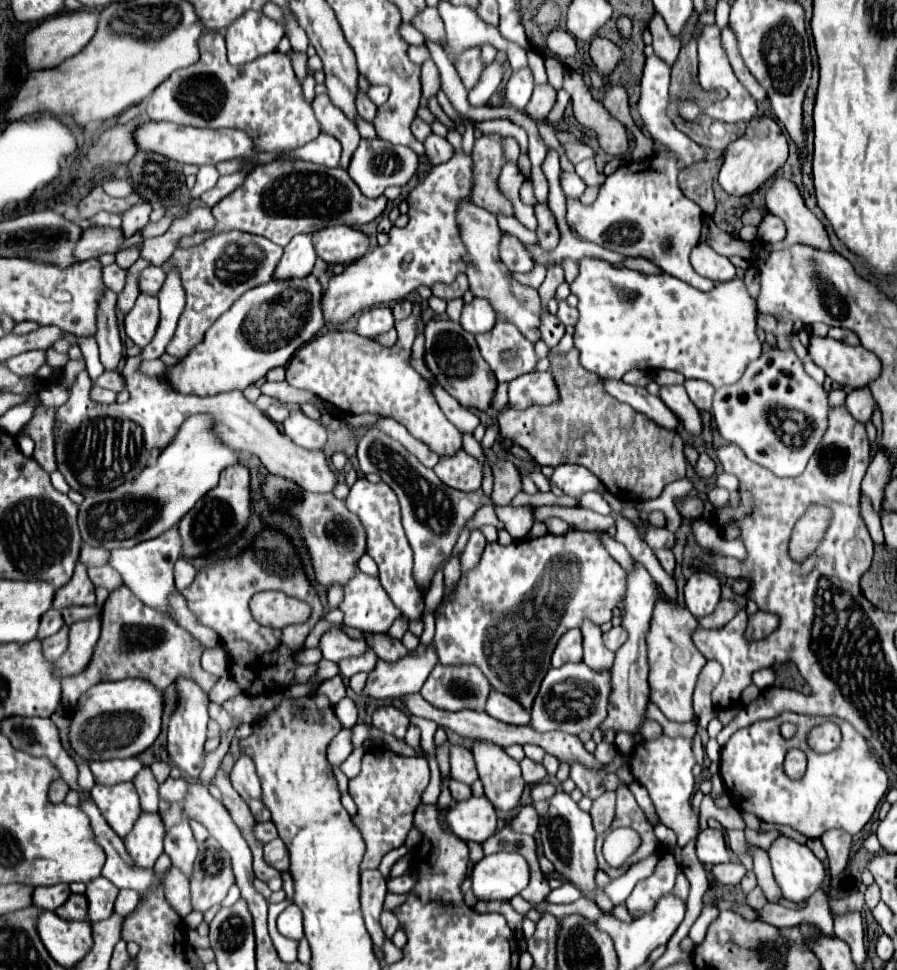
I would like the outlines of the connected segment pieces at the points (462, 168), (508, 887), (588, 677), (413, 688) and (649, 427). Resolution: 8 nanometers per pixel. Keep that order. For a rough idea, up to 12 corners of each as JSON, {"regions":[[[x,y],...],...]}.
{"regions":[[[455,155],[409,191],[409,223],[323,291],[327,329],[467,271],[455,211],[473,161]],[[495,853],[473,867],[479,899],[511,899],[529,883],[519,853]],[[549,669],[531,707],[539,733],[593,733],[607,717],[609,671]],[[435,647],[403,661],[379,661],[363,695],[395,699],[419,693],[437,665]],[[555,355],[561,401],[497,417],[539,465],[627,501],[685,477],[681,437]]]}

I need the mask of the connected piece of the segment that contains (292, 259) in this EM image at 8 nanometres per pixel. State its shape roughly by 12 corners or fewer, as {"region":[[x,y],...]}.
{"region":[[311,233],[285,247],[273,279],[305,277],[317,255]]}

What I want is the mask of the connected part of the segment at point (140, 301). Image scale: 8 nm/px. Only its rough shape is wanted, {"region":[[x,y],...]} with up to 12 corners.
{"region":[[141,293],[125,317],[135,345],[151,343],[159,323],[159,301]]}

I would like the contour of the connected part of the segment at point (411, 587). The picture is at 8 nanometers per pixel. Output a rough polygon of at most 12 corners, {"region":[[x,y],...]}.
{"region":[[355,481],[347,507],[367,529],[383,589],[421,619],[399,501],[385,483]]}

